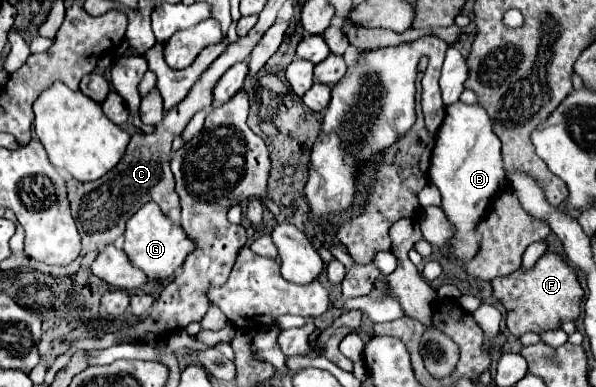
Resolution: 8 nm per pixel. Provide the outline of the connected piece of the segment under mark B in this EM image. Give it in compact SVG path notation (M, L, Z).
M455 102L447 106L447 114L437 130L435 148L431 154L429 180L439 188L443 198L441 208L457 228L455 238L451 238L447 244L449 252L455 252L455 260L459 260L459 264L471 260L479 246L479 236L473 230L487 214L491 198L495 198L505 186L501 142L493 132L491 118L479 104L467 106L463 102Z

